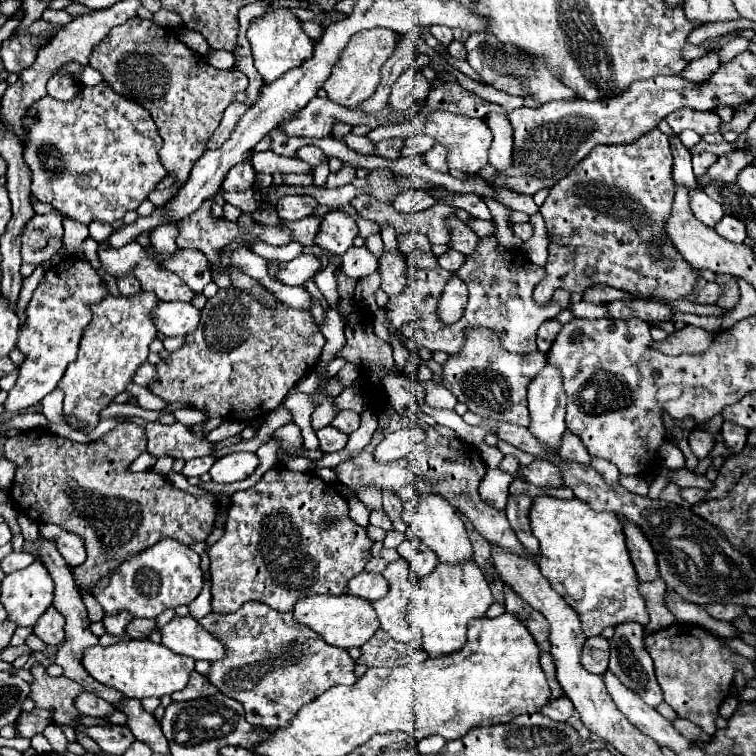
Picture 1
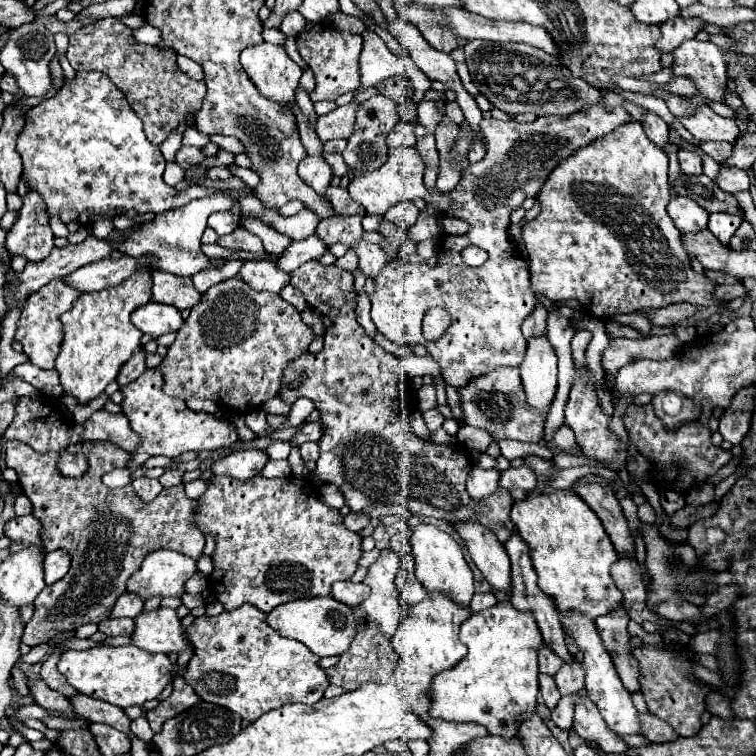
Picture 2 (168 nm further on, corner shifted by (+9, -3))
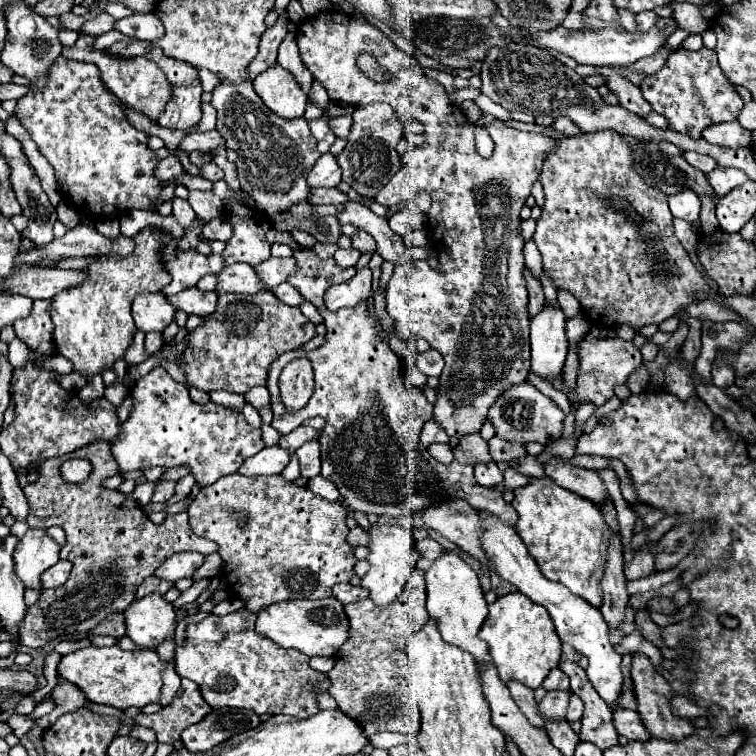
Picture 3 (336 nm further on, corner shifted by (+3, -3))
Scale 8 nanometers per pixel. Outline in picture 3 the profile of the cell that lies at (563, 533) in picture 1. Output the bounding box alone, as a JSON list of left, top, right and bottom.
[511,477,611,607]

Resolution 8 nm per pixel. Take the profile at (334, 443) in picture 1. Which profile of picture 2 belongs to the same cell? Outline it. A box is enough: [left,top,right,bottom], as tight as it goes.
[299,441,319,461]

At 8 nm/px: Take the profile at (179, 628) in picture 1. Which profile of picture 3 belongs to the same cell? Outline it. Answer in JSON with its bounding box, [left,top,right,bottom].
[123,593,175,649]

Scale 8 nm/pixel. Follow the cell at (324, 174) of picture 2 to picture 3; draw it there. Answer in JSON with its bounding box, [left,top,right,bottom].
[307,153,341,187]

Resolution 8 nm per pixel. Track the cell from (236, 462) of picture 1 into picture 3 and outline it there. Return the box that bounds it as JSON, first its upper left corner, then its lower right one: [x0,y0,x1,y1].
[239,445,291,475]

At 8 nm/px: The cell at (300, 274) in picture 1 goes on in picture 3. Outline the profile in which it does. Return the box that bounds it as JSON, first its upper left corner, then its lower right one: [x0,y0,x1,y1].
[217,263,261,293]

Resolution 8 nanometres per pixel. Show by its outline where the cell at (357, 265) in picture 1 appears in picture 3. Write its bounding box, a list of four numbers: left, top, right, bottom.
[333,247,361,267]

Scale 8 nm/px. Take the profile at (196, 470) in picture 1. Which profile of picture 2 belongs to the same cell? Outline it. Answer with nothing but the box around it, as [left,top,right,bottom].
[161,469,185,487]

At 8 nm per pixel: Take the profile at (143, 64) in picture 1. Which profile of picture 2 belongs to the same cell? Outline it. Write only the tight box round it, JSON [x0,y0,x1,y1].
[67,19,205,145]

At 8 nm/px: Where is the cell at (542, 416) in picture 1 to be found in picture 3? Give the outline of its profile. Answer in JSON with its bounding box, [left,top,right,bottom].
[531,303,569,377]

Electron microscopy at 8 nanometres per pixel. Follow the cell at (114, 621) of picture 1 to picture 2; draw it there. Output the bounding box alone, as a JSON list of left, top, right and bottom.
[109,593,143,619]

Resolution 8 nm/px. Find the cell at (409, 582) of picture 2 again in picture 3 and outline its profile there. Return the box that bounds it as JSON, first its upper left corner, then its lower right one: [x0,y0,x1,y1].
[327,569,429,737]

